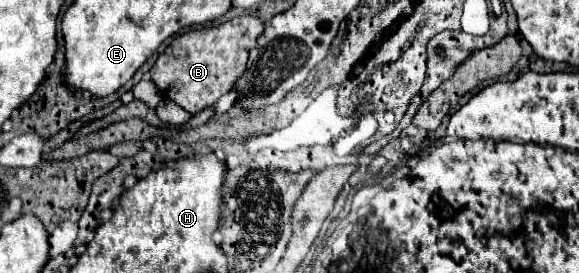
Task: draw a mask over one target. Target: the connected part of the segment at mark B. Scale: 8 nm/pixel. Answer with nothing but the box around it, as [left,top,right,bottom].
[151,17,265,113]

